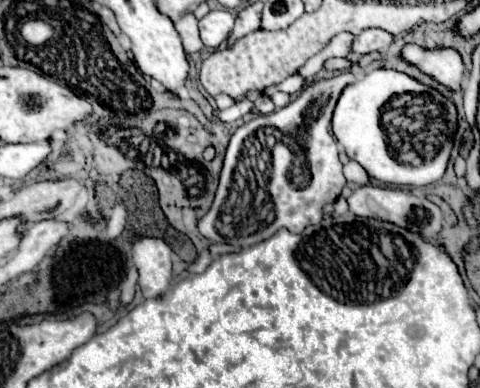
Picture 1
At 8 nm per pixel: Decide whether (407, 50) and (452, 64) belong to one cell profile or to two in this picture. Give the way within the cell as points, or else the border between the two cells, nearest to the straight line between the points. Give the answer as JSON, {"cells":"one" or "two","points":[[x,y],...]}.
{"cells":"one","points":[[431,59]]}

